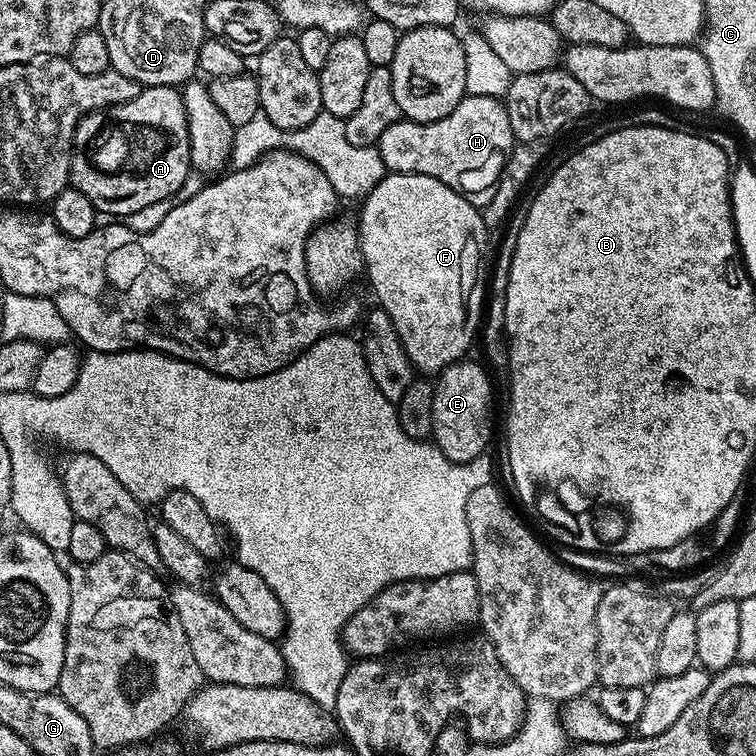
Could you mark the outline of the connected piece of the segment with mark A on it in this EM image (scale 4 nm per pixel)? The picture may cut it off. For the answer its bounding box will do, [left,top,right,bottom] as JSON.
[68,86,191,218]

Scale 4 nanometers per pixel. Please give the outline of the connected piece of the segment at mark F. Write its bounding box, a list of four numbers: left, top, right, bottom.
[358,172,486,374]

